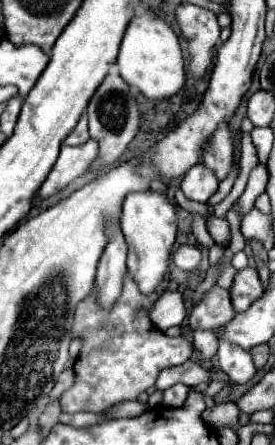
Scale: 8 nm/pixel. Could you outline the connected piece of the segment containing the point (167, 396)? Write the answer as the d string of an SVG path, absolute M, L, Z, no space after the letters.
M177 383L169 389L165 389L163 393L163 405L165 407L181 407L187 399L187 393L189 393L189 387L183 385L183 383Z

